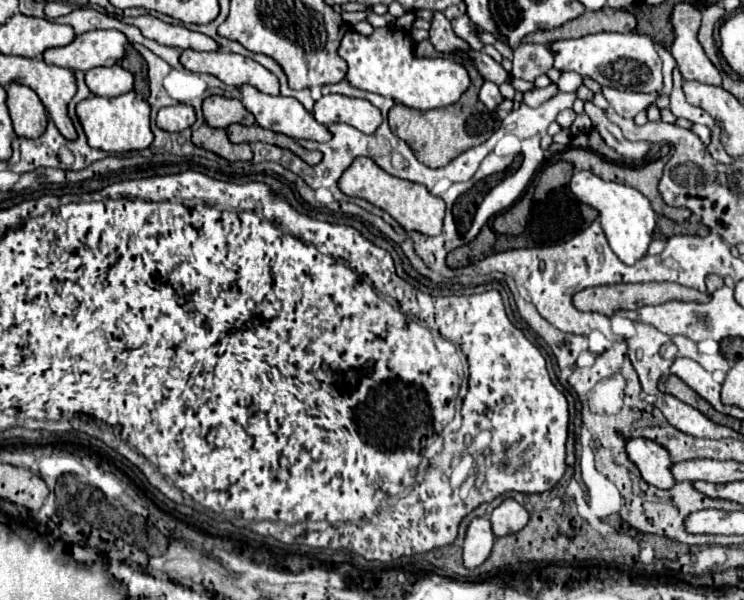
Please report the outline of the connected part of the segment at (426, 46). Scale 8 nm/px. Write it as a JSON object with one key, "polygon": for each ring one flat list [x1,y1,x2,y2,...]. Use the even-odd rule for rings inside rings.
{"polygon":[[422,40,422,42,418,42,418,44,414,46,414,56,418,56,418,58,424,58,424,56,428,56,428,58,438,58,440,52,436,52,434,46,432,46,428,40]]}

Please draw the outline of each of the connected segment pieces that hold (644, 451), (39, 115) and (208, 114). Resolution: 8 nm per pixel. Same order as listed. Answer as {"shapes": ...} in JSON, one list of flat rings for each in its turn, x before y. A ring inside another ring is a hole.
{"shapes":[[[626,438,626,454,648,484,656,488,668,488,674,484,670,474,672,460,656,442,646,438]],[[10,84,6,88,6,106,10,110,16,136,38,138,46,130,46,108,28,86]],[[208,96,202,102,202,114,204,122,212,128,228,128,234,122,244,126,254,124,252,114,242,106,240,100,230,100,224,96]]]}

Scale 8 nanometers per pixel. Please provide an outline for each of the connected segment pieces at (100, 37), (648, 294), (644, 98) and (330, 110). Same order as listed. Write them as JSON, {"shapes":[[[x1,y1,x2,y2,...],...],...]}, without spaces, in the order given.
{"shapes":[[[92,30,76,36,70,44,44,50,46,64,70,70,90,70,96,66,114,66,124,56,126,36,118,30]],[[648,282,648,284,612,284,612,286,594,286,594,288,584,288,572,296,572,304,578,310,588,310,588,312,598,312,604,316,612,316,618,310,638,310,646,304,662,304,668,300,698,300,706,302,708,294,700,294,696,290,688,290,670,282]],[[602,88,602,94,616,110,616,114,624,118,634,118,638,112,646,112,656,100,658,94,644,94,644,92,620,92,614,88]],[[342,94,322,96,314,104,314,118,324,126,344,122,364,134,374,134,382,124,382,116,376,106,372,106,368,100,348,98]]]}

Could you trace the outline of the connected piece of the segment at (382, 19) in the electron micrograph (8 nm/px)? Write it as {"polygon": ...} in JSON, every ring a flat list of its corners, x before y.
{"polygon":[[373,11,369,14,367,18,367,21,372,24,374,28,394,25,395,20,396,19,389,13,380,16,375,14]]}

